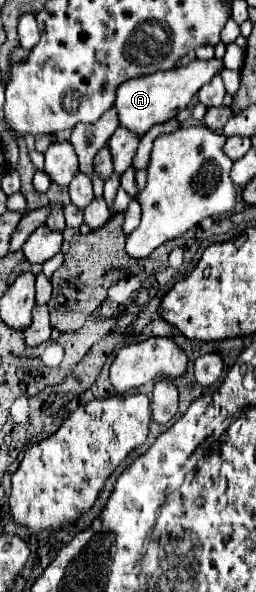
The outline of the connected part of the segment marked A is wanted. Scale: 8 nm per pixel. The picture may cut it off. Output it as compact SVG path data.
M196 58L194 62L180 66L180 68L160 70L150 76L140 76L140 78L128 80L126 84L122 84L122 88L118 88L116 102L114 102L114 106L118 108L120 126L130 128L134 134L142 136L156 122L172 120L180 110L184 110L188 106L192 96L222 70L224 70L224 60L220 60L220 58L212 58L212 60Z

